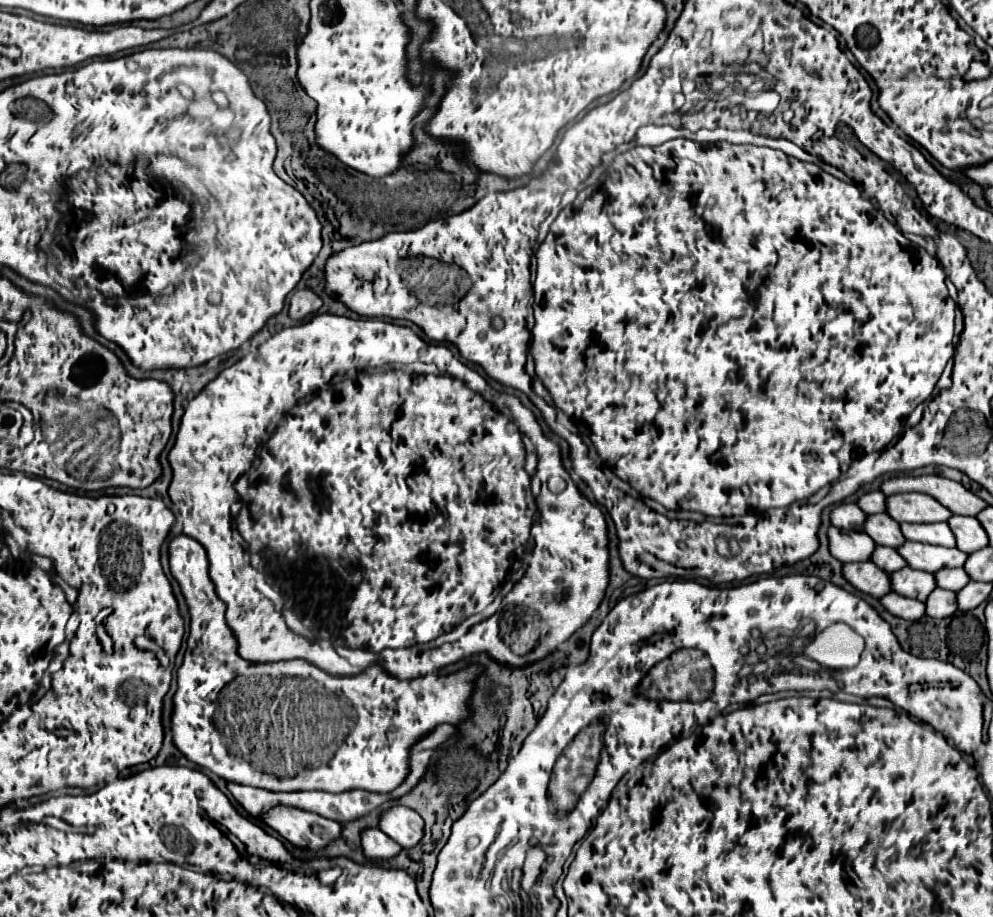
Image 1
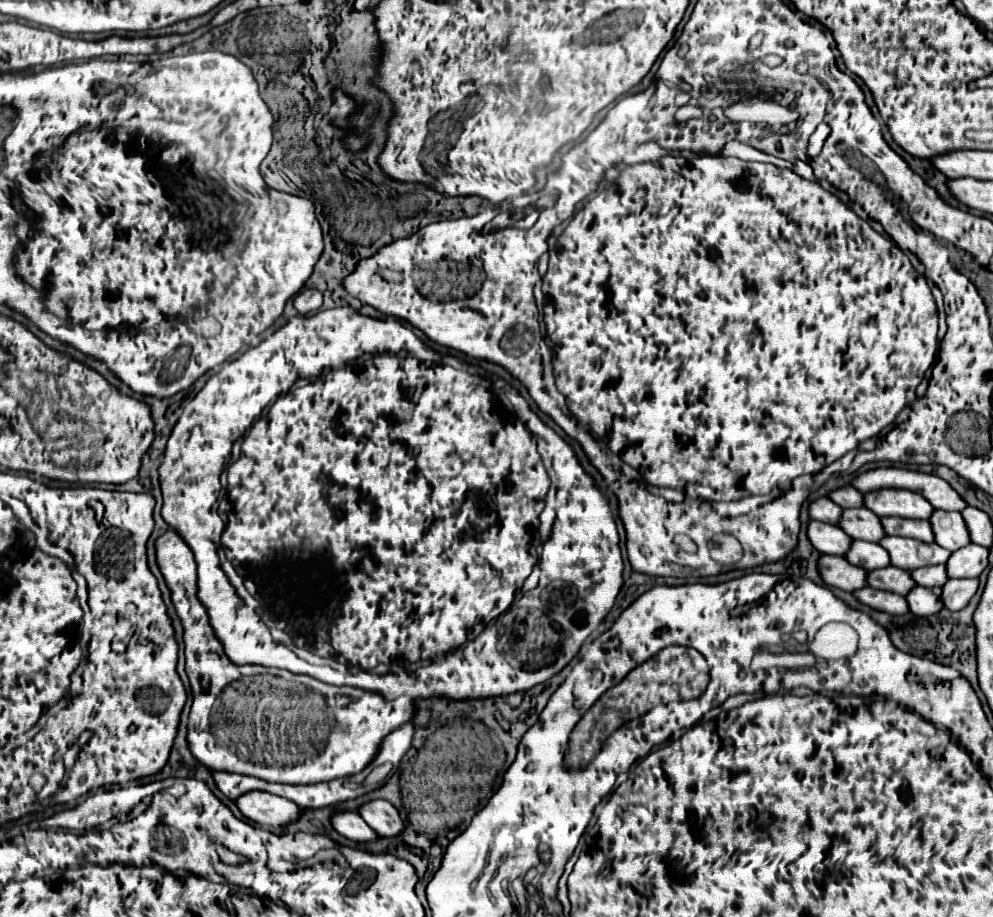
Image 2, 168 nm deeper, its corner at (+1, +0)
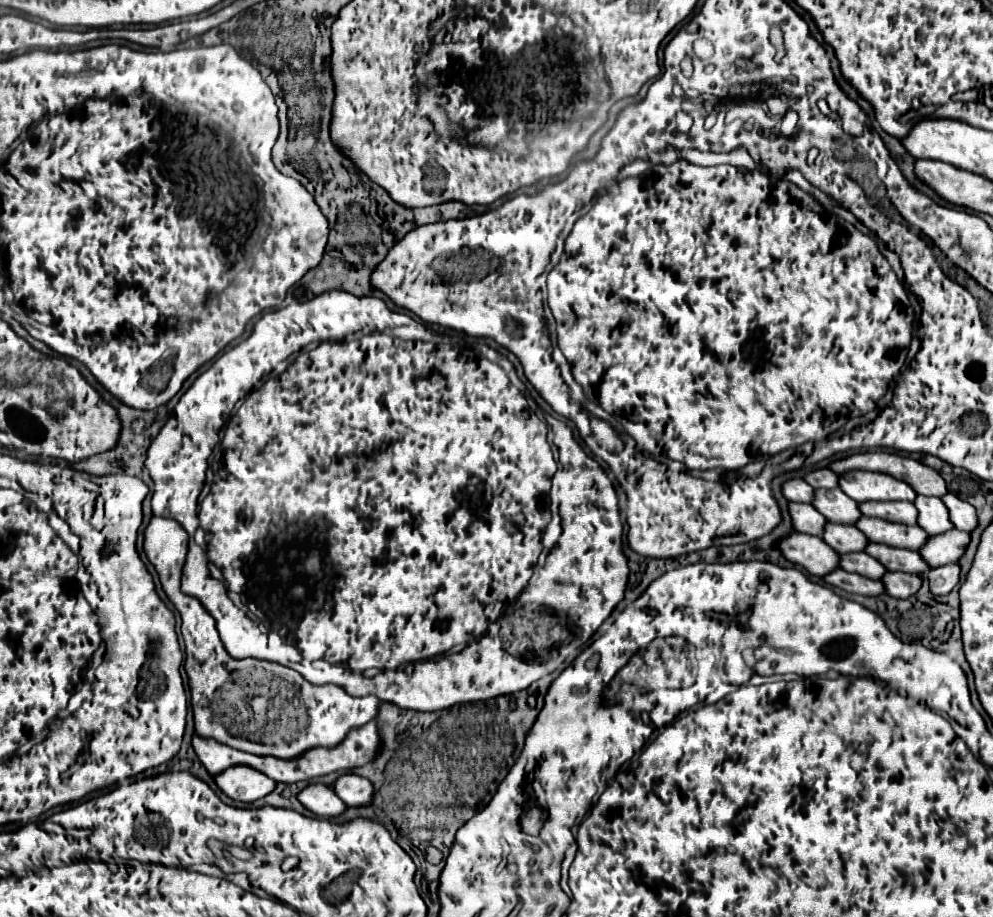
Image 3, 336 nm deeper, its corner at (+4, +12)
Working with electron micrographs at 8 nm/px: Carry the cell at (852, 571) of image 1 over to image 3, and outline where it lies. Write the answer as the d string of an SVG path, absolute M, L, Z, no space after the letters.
M791 532L779 540L777 548L789 562L803 566L813 576L825 576L839 566L839 554L819 536Z

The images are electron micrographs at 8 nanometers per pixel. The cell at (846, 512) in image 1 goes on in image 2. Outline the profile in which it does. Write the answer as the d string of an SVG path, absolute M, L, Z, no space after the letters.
M818 498L810 504L810 518L826 524L838 524L842 516L842 506L830 502L830 498Z

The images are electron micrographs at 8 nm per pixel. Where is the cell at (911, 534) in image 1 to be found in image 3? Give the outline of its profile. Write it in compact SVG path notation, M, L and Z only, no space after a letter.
M861 502L859 510L865 516L877 516L889 522L917 524L917 512L913 502Z

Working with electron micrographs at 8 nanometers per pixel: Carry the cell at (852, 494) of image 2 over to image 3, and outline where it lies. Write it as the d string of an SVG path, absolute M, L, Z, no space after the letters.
M817 468L817 470L811 470L803 476L805 482L815 484L813 488L835 488L837 486L837 476L829 470L829 468Z

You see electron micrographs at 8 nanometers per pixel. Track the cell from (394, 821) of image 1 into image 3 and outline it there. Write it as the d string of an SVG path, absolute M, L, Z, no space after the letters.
M341 774L333 784L333 792L347 806L365 806L373 798L371 782L359 774Z

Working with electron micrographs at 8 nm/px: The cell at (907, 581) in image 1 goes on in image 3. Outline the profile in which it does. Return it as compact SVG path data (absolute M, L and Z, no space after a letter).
M847 552L839 556L839 566L847 572L855 572L873 580L879 580L887 570L883 570L883 566L879 566L879 562L875 562L875 558L871 558L865 552Z

